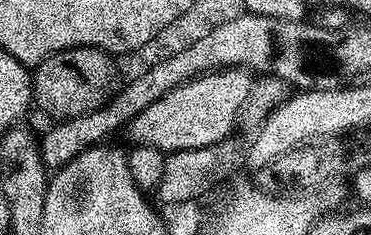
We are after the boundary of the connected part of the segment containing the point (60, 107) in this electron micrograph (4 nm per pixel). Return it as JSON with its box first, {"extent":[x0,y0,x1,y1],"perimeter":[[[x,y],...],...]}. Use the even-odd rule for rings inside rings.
{"extent":[33,47,117,121],"perimeter":[[[71,47],[65,48],[64,51],[54,52],[48,59],[42,59],[39,64],[34,68],[33,71],[33,103],[37,108],[40,107],[47,115],[52,115],[52,120],[62,121],[65,119],[72,119],[73,117],[81,117],[85,113],[90,111],[95,111],[98,107],[103,107],[106,105],[107,100],[111,98],[112,95],[116,94],[117,82],[115,83],[115,63],[116,61],[110,54],[105,51],[99,50],[96,47]]]}

